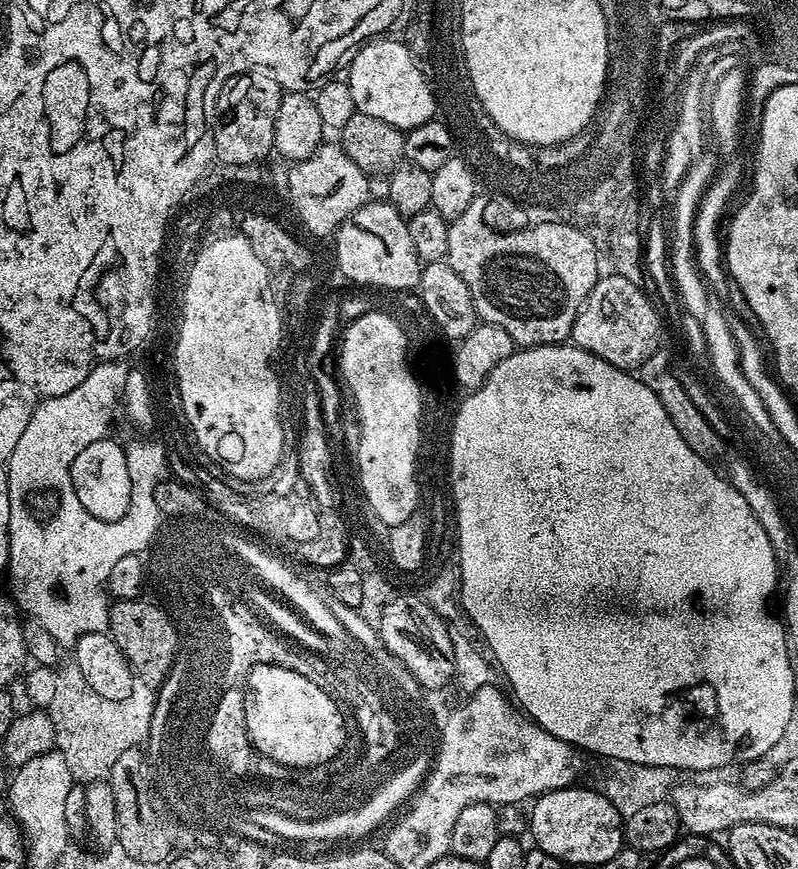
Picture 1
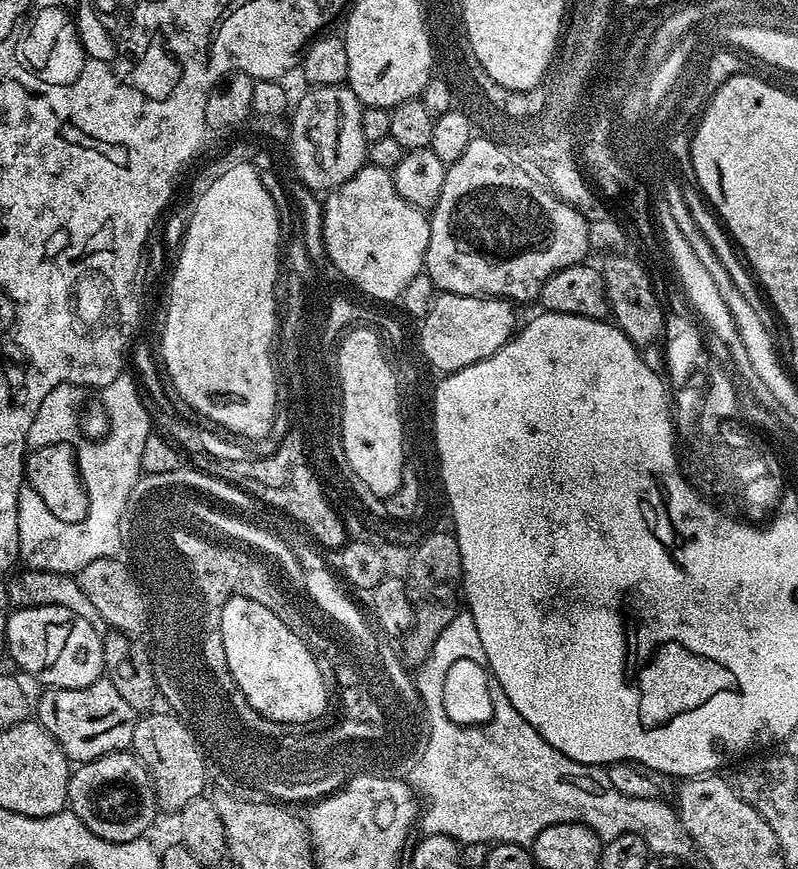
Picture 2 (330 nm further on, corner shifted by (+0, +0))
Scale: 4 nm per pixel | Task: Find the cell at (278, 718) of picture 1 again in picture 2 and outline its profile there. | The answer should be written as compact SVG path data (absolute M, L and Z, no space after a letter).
M229 596L227 602L222 606L220 629L230 674L242 690L246 702L250 702L250 706L254 706L258 714L274 722L297 724L319 720L329 711L329 685L322 678L318 662L312 656L311 647L306 640L298 638L272 610L267 609L260 602L251 601L250 598Z

